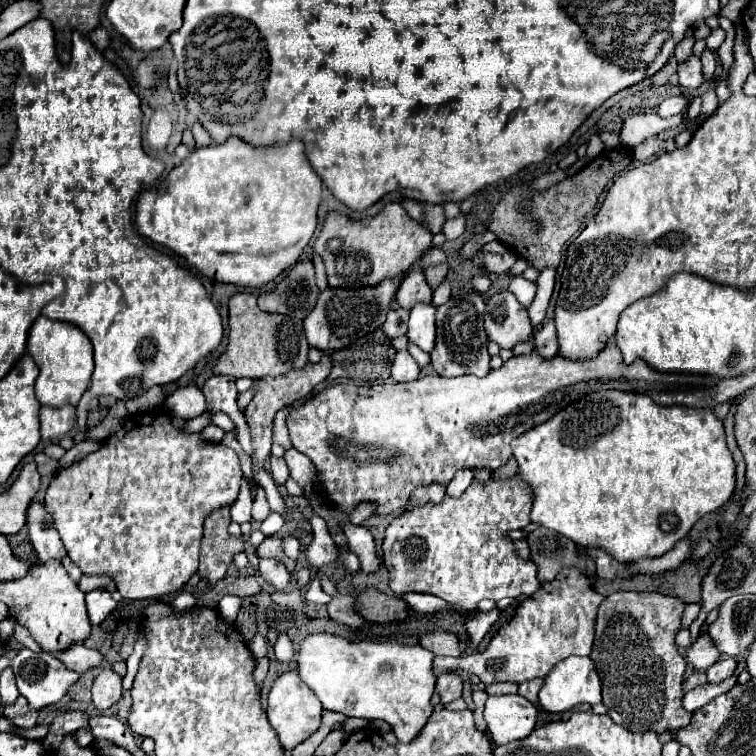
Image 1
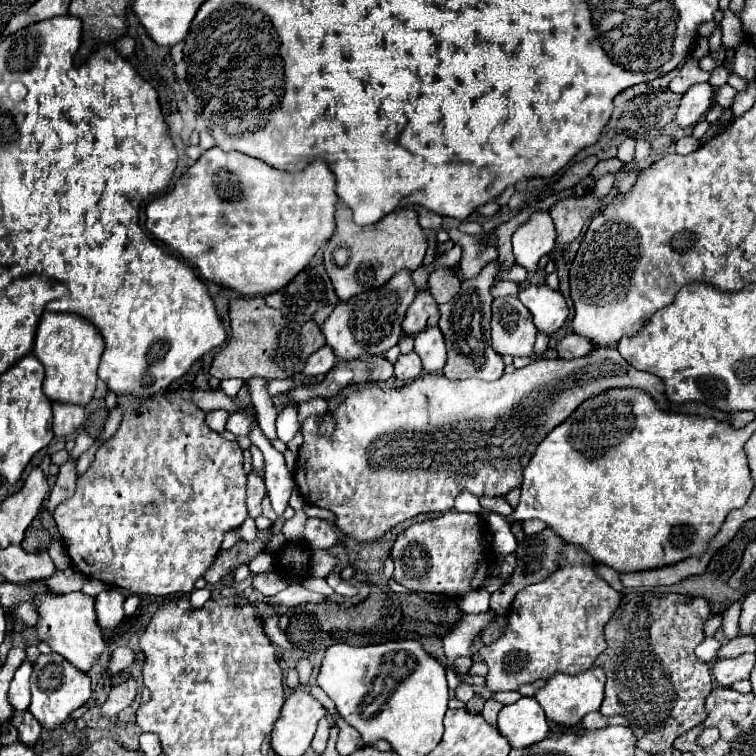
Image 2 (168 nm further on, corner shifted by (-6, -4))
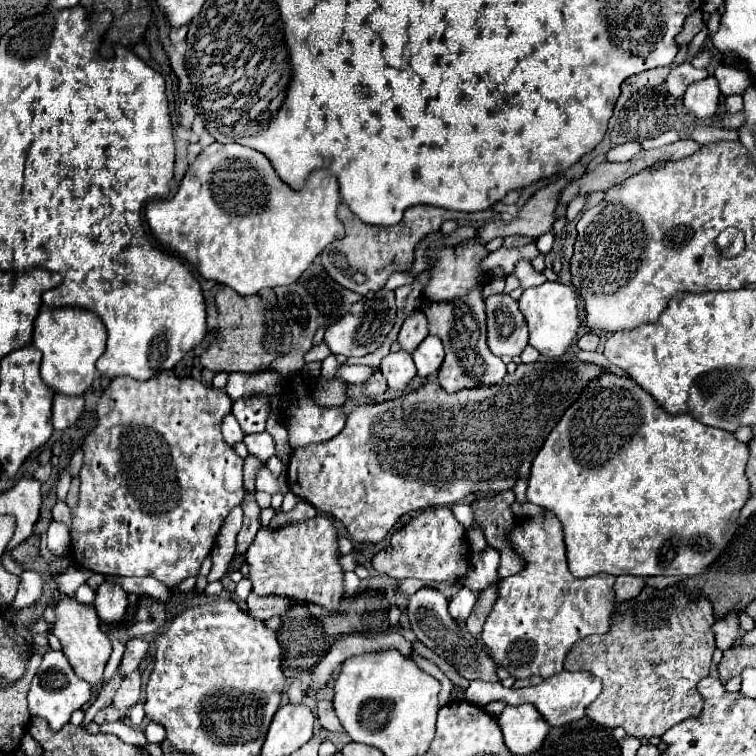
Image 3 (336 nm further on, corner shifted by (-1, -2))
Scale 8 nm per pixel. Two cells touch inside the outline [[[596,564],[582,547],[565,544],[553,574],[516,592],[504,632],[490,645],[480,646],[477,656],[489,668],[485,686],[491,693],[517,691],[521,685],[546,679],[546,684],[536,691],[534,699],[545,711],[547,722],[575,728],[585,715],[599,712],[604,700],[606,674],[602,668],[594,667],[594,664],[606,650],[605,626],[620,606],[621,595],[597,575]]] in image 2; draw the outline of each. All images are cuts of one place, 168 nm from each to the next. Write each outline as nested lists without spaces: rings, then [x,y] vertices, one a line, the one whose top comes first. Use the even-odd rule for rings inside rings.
[[[565,544],[562,546],[560,558],[558,558],[557,569],[553,574],[549,574],[547,578],[544,578],[541,582],[533,583],[529,587],[524,587],[523,590],[516,592],[516,595],[511,603],[511,607],[507,616],[508,624],[504,629],[504,632],[498,639],[496,639],[490,645],[483,644],[479,648],[478,659],[487,665],[489,668],[488,675],[485,677],[485,686],[491,693],[498,693],[498,691],[517,691],[518,687],[525,684],[534,683],[538,679],[550,679],[555,673],[566,673],[568,675],[576,675],[581,673],[585,669],[591,669],[594,667],[595,661],[598,656],[606,650],[605,641],[605,626],[610,621],[612,615],[618,609],[621,603],[621,595],[613,589],[602,577],[599,577],[596,573],[597,562],[586,554],[586,550],[582,550],[582,547],[574,546],[571,544]]]
[[[600,667],[585,669],[576,675],[555,673],[546,681],[542,688],[534,694],[534,699],[545,711],[547,722],[559,723],[566,727],[578,727],[585,715],[599,712],[605,694],[606,674]]]

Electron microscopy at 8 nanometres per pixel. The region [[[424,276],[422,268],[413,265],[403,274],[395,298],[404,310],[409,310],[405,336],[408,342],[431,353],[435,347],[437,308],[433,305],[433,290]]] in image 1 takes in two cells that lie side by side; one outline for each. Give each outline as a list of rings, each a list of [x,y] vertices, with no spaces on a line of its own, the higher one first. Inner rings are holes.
[[[413,265],[400,280],[395,298],[404,310],[409,310],[415,303],[433,303],[433,290],[426,283],[424,271],[418,265]]]
[[[415,303],[409,309],[407,333],[409,343],[414,343],[421,350],[431,353],[435,347],[436,311],[433,303]]]

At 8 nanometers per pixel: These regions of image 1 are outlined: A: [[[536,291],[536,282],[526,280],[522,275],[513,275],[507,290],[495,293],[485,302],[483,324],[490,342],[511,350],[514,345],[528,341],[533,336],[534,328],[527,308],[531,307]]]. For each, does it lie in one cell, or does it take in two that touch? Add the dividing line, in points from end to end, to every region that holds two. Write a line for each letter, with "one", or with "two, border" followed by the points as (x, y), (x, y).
A: two, border (506, 290), (509, 290), (519, 302), (527, 307)

